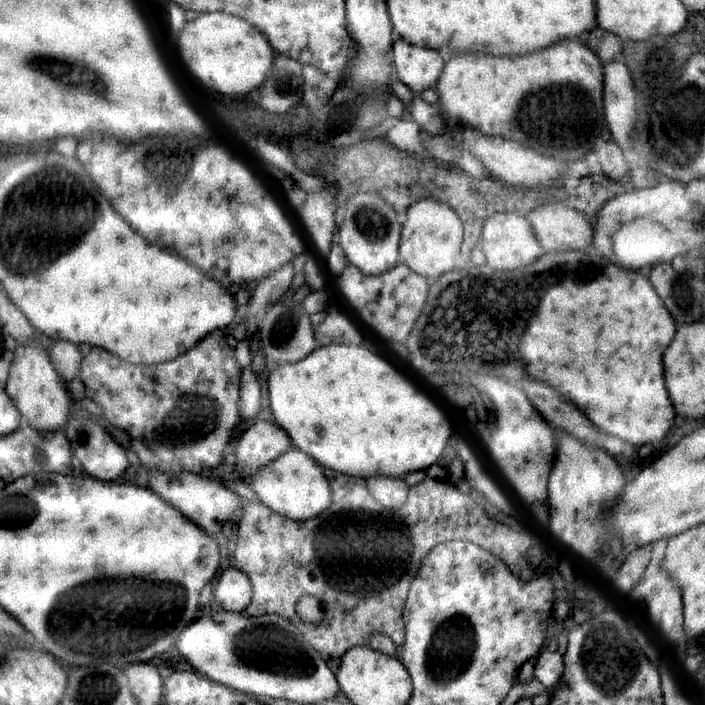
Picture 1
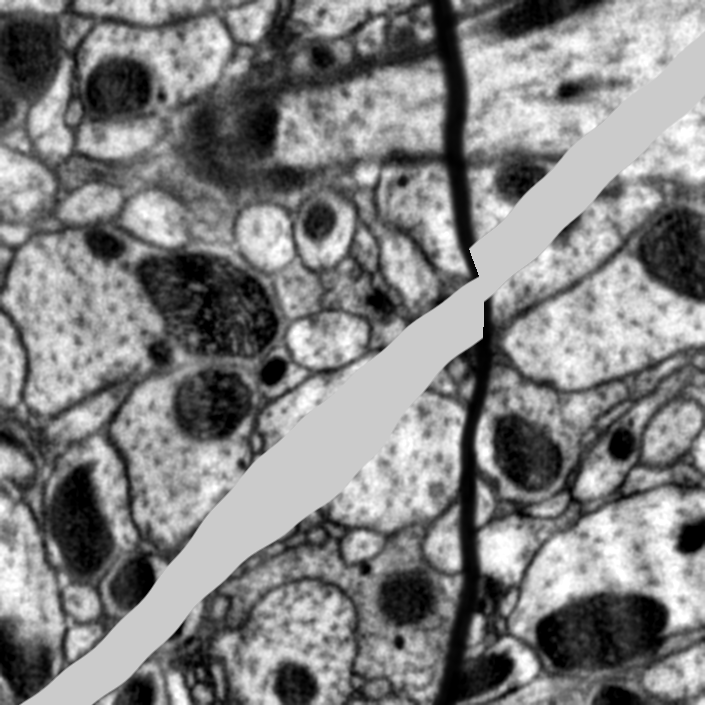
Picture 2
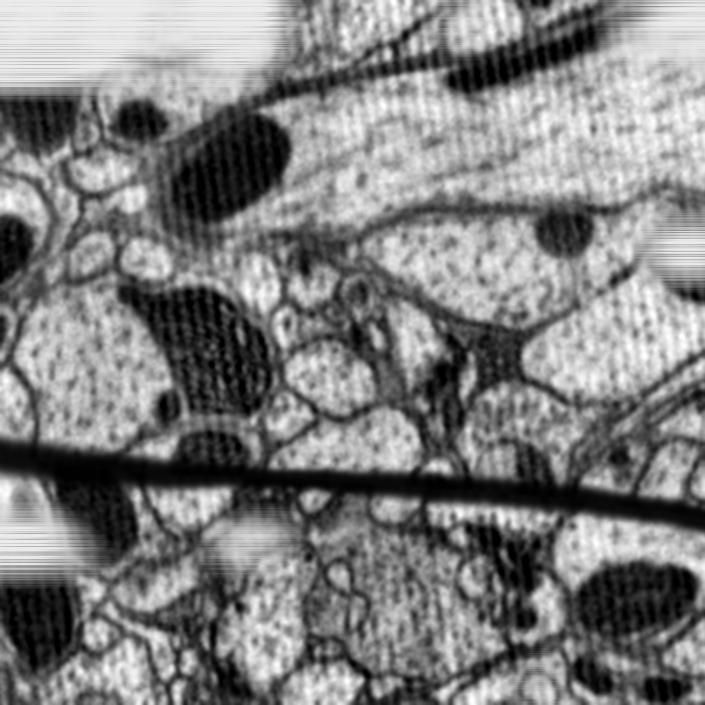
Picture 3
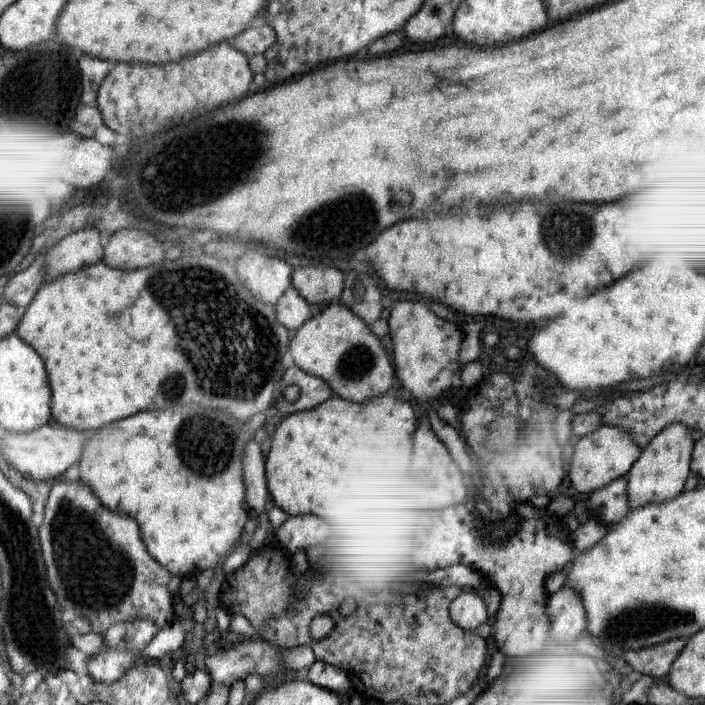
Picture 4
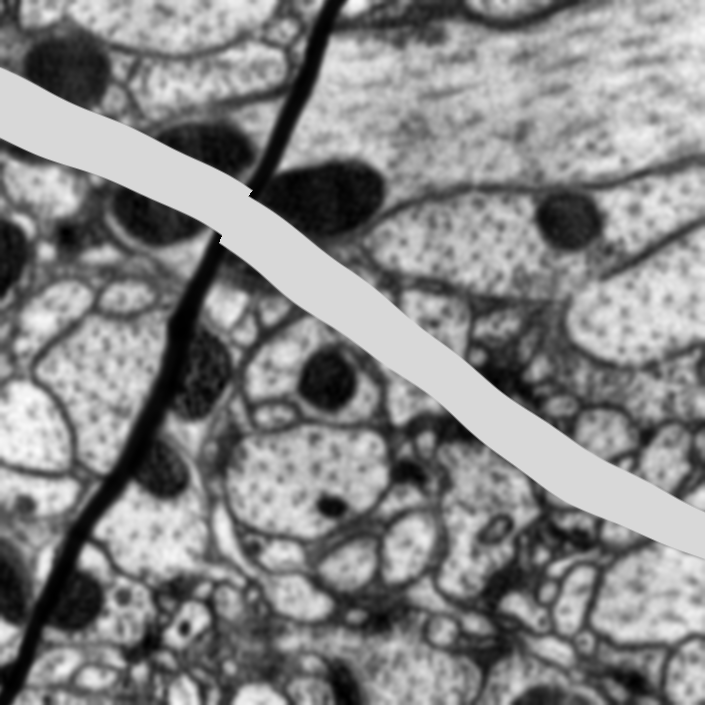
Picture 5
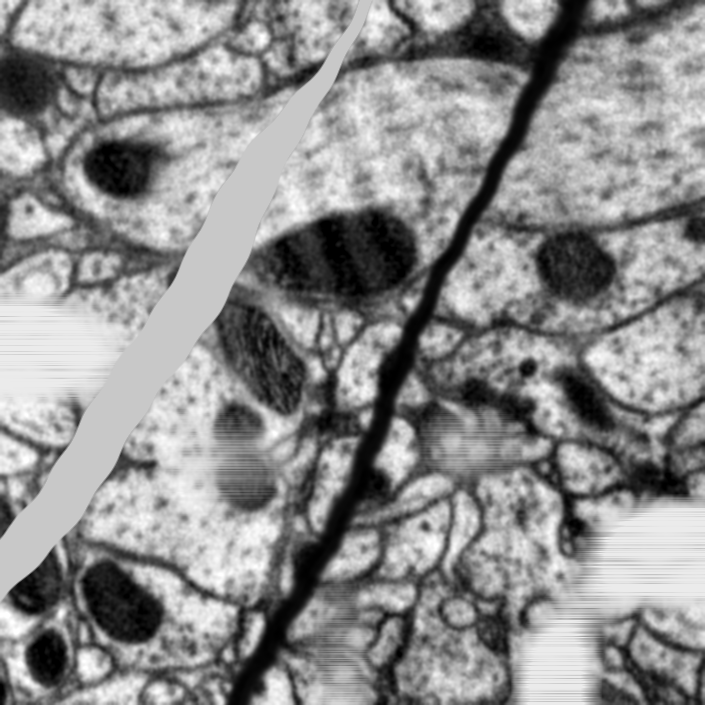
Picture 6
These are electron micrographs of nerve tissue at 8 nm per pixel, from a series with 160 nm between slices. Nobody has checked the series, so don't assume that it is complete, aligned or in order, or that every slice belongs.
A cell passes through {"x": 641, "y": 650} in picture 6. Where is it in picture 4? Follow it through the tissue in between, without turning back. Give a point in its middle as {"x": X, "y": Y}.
{"x": 654, "y": 662}

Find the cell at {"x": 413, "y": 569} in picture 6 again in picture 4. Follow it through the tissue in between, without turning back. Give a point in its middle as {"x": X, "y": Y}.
{"x": 517, "y": 568}

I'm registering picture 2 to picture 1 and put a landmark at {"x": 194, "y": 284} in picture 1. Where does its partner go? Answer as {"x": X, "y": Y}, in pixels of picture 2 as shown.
{"x": 518, "y": 314}

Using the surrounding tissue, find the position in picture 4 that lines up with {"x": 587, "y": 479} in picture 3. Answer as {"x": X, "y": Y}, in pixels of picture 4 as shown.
{"x": 591, "y": 444}

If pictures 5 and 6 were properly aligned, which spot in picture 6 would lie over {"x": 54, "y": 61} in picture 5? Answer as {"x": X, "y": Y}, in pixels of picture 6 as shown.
{"x": 9, "y": 71}

